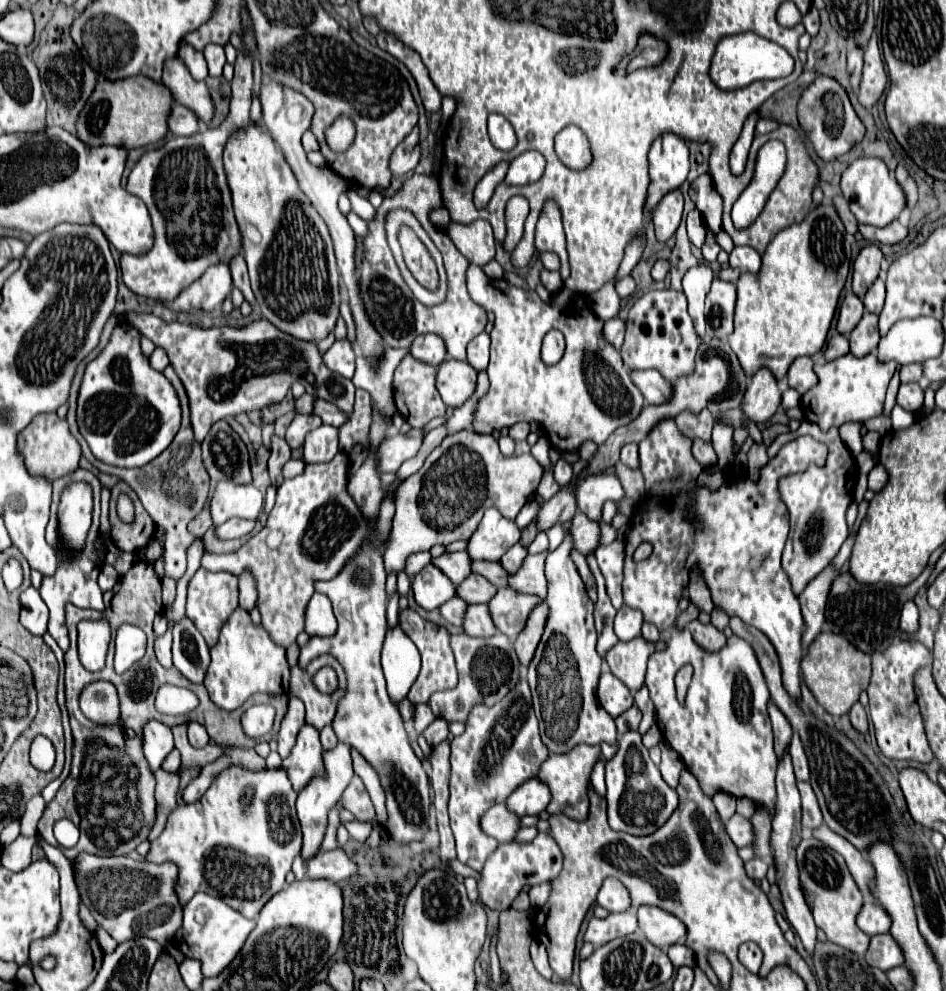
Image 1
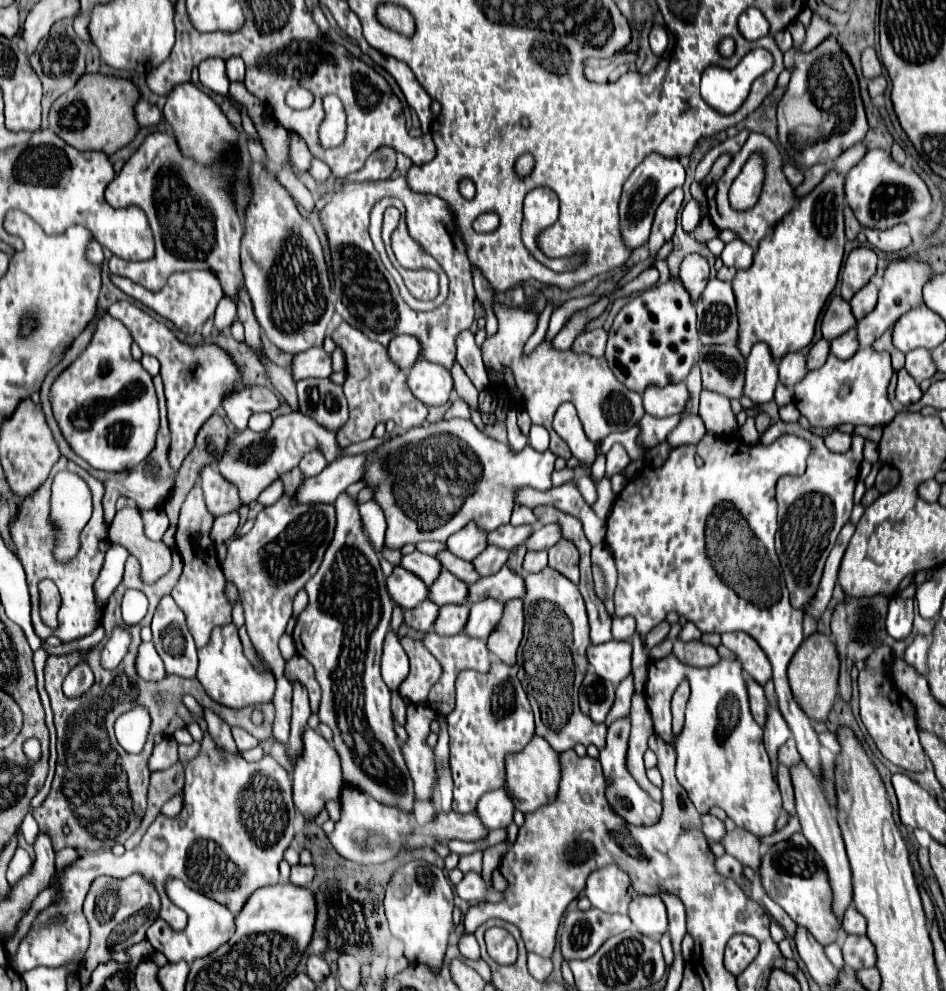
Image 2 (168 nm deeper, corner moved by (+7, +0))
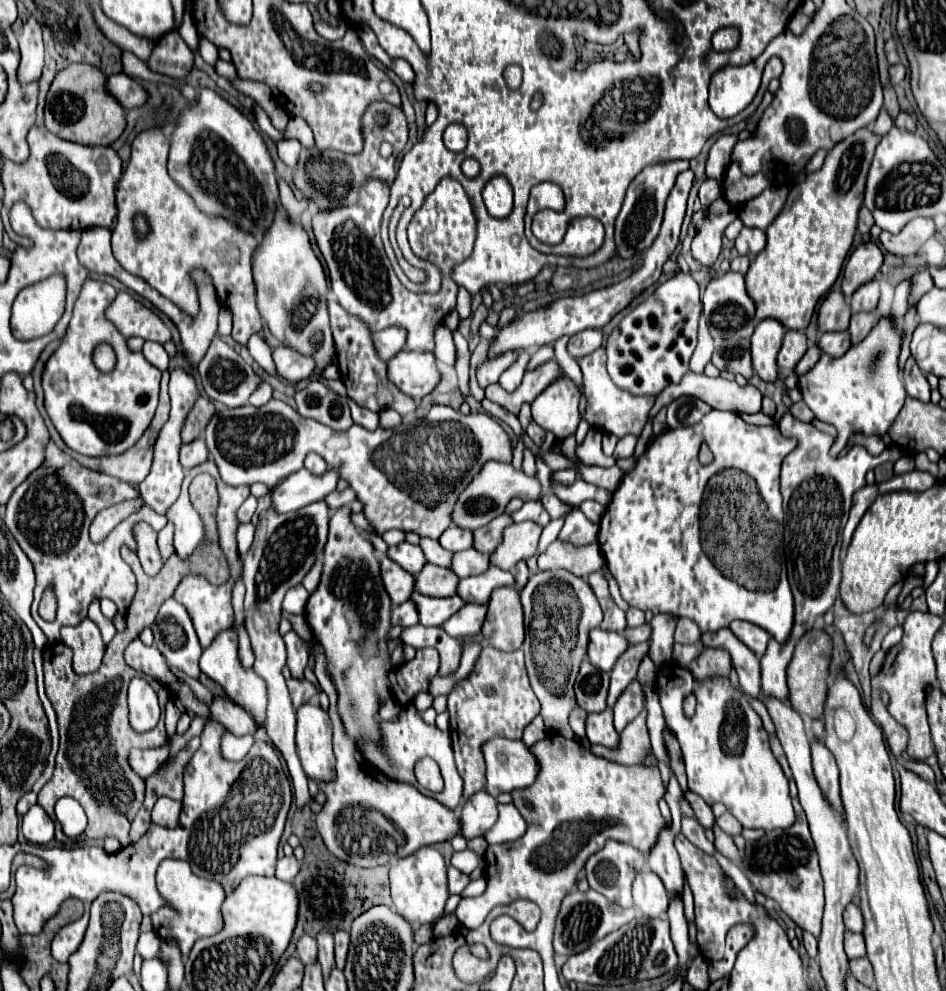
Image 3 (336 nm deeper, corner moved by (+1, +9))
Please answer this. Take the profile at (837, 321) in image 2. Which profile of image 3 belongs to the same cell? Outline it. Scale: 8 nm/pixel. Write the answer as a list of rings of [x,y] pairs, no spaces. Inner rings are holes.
[[[832,291],[828,297],[822,301],[820,311],[818,311],[818,331],[846,331],[850,325],[850,305],[846,303],[842,291]]]

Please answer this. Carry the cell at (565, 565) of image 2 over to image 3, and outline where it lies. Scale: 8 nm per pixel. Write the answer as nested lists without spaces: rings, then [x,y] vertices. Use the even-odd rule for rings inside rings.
[[[574,509],[568,517],[566,523],[558,535],[560,541],[566,541],[574,547],[584,547],[590,545],[598,539],[598,525],[588,521],[580,509]]]

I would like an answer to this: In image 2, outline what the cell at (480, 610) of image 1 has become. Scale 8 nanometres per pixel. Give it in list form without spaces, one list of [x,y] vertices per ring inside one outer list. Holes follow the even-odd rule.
[[[468,604],[458,606],[442,606],[438,612],[438,618],[434,620],[434,632],[440,636],[454,636],[462,632],[466,620],[468,620]]]

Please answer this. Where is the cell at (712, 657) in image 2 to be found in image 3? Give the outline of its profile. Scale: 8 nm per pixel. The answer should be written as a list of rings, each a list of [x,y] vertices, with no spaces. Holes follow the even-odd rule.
[[[704,647],[702,653],[688,665],[694,679],[706,679],[710,675],[728,675],[730,673],[730,653],[722,649]]]

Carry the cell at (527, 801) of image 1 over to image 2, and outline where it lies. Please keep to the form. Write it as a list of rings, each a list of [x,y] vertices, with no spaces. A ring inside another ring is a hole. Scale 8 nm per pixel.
[[[502,790],[486,792],[476,804],[476,816],[488,830],[506,828],[512,822],[512,814],[514,814],[512,798]]]

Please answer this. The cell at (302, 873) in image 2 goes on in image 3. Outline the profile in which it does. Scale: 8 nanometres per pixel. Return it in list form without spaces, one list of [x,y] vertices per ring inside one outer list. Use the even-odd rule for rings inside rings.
[[[282,857],[276,865],[276,877],[282,881],[294,881],[294,875],[298,875],[300,861],[296,857]]]

